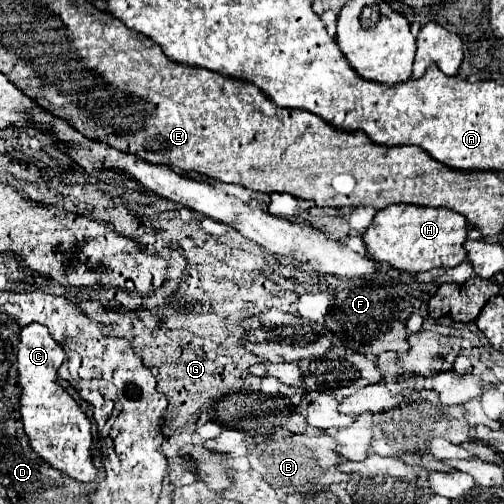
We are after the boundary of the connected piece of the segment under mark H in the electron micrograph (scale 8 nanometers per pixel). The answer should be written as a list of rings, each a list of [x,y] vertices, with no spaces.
[[[390,205],[386,209],[380,209],[372,223],[366,227],[362,233],[362,241],[366,245],[366,251],[374,261],[388,263],[400,271],[408,273],[420,273],[428,271],[434,267],[456,267],[466,259],[466,249],[464,249],[464,239],[466,239],[466,217],[452,211],[452,209],[436,209],[436,207],[418,207],[418,205]]]

